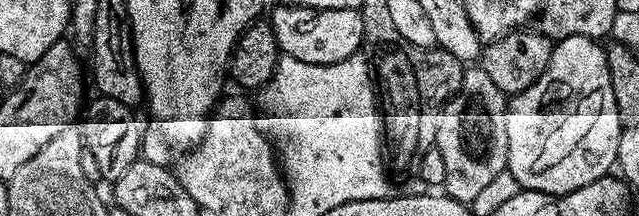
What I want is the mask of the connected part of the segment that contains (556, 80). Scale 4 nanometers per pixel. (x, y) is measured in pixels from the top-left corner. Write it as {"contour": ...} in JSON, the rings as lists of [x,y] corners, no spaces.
{"contour":[[[582,35],[567,37],[552,46],[550,63],[526,91],[515,94],[508,102],[506,115],[506,143],[508,167],[521,190],[540,185],[540,137],[620,137],[621,126],[616,125],[620,112],[614,103],[614,87],[610,83],[610,67],[605,46],[599,40]]]}

